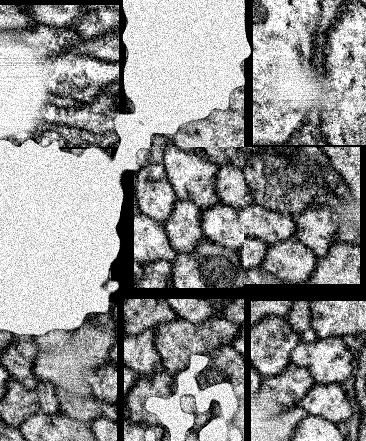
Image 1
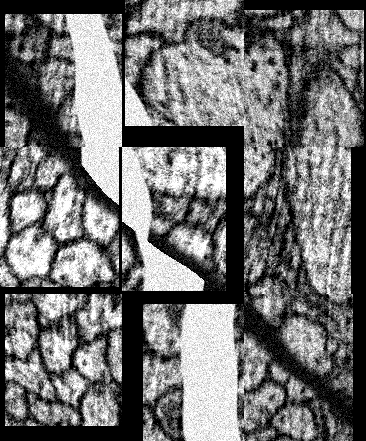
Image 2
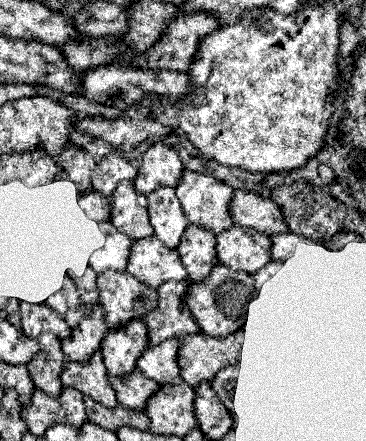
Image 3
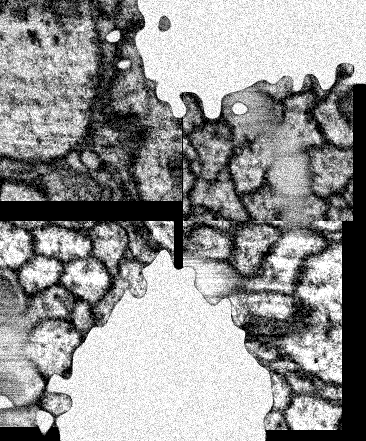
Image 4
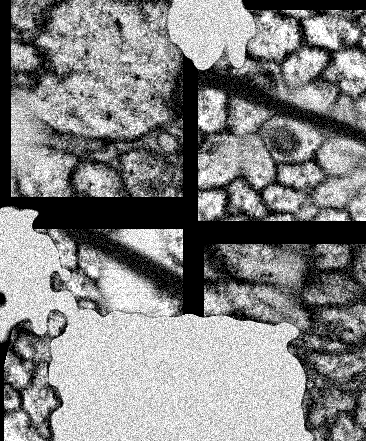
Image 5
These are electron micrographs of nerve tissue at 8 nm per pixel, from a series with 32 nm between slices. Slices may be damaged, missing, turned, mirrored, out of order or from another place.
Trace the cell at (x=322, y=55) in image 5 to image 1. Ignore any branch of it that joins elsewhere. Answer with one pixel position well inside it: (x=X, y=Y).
(x=244, y=254)

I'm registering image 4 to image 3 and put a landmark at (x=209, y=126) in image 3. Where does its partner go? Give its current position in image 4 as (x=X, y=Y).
(x=313, y=346)

